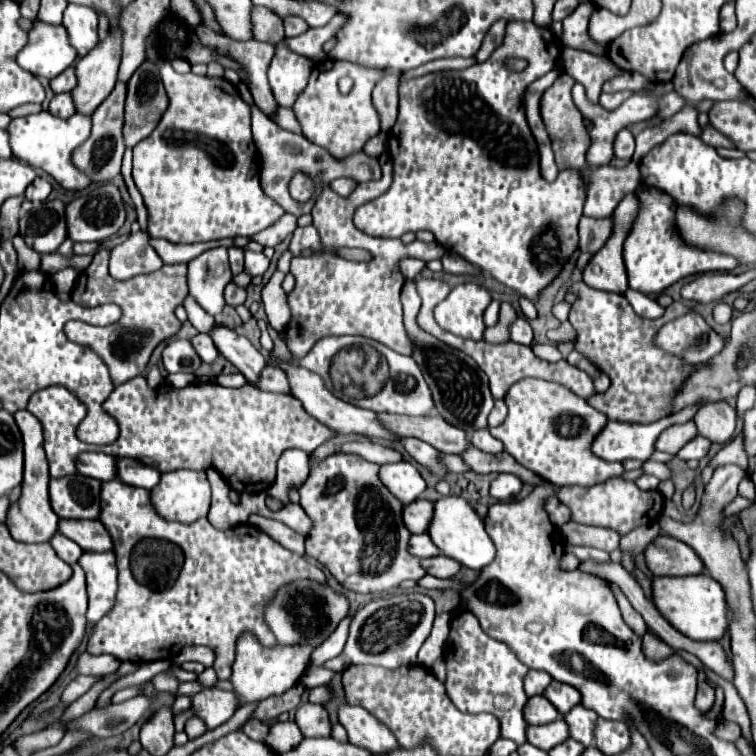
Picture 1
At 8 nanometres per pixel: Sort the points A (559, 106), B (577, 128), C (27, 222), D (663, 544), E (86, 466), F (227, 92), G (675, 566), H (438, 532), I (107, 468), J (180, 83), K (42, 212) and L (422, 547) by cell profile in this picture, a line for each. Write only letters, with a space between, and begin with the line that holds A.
A B
C K
D G
E I
F J
H
L

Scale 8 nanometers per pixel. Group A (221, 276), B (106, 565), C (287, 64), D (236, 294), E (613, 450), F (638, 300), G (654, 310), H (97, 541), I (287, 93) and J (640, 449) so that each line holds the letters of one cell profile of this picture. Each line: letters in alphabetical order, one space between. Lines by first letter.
A
B
C I
D
E J
F G
H

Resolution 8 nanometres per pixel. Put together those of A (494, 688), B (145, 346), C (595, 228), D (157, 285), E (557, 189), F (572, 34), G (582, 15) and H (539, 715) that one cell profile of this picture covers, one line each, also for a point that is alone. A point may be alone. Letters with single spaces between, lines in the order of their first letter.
A
B D
C
E
F G
H

